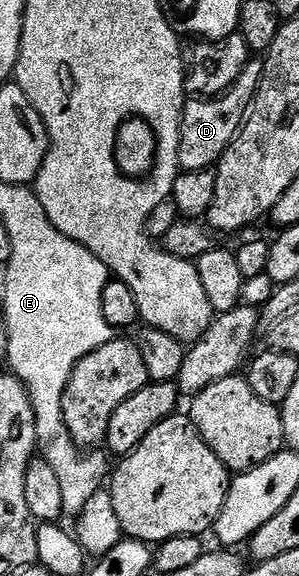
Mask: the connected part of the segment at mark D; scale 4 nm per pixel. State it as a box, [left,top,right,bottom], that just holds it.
[179,58,263,171]

